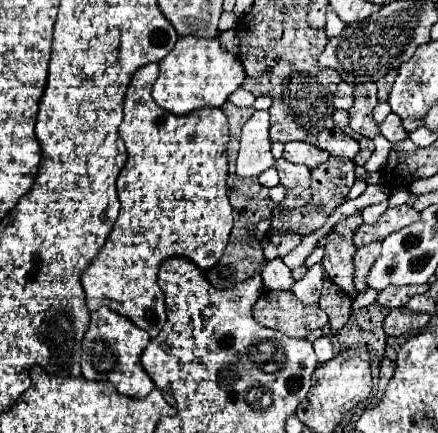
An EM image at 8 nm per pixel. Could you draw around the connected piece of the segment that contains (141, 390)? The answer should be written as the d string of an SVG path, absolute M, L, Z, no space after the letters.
M99 308L91 314L91 324L83 338L83 356L81 356L81 368L85 380L107 380L111 382L117 392L131 396L131 398L145 398L153 388L153 380L141 366L141 354L145 346L149 344L151 336L137 328L131 320L115 314L109 308Z

